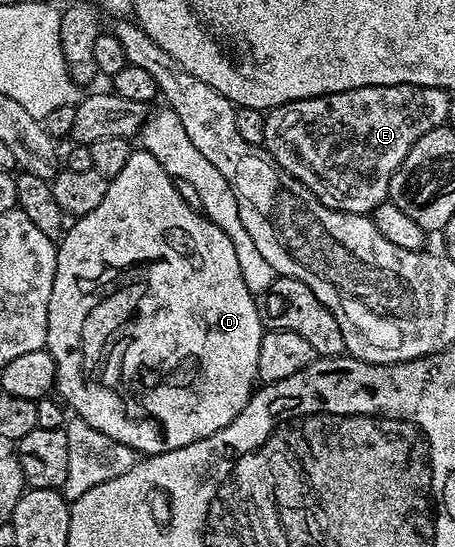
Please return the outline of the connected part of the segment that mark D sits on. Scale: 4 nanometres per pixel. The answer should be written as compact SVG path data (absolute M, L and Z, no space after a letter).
M141 148L131 149L124 168L120 168L120 172L109 179L108 192L104 192L104 200L100 200L100 205L73 224L75 226L71 230L69 227L57 243L56 276L52 280L52 300L48 300L45 349L49 350L56 366L56 390L61 401L71 411L74 409L73 413L83 418L97 432L110 436L120 444L126 444L142 456L184 448L232 424L232 420L240 416L256 389L256 356L260 354L260 340L264 333L256 296L248 284L244 284L244 275L240 273L232 240L228 240L228 236L224 236L224 232L220 232L220 228L216 228L216 224L212 224L205 214L185 202L174 187L174 179L168 176L168 172L164 172L164 168L160 168L156 156Z

